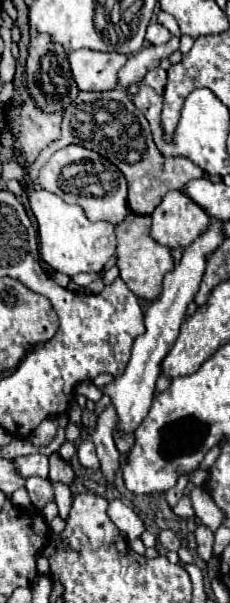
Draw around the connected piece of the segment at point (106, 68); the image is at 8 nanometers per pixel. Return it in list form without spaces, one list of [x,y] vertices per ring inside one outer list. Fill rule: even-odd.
[[[69,52],[69,64],[79,90],[113,90],[117,86],[117,72],[127,62],[119,52]]]

